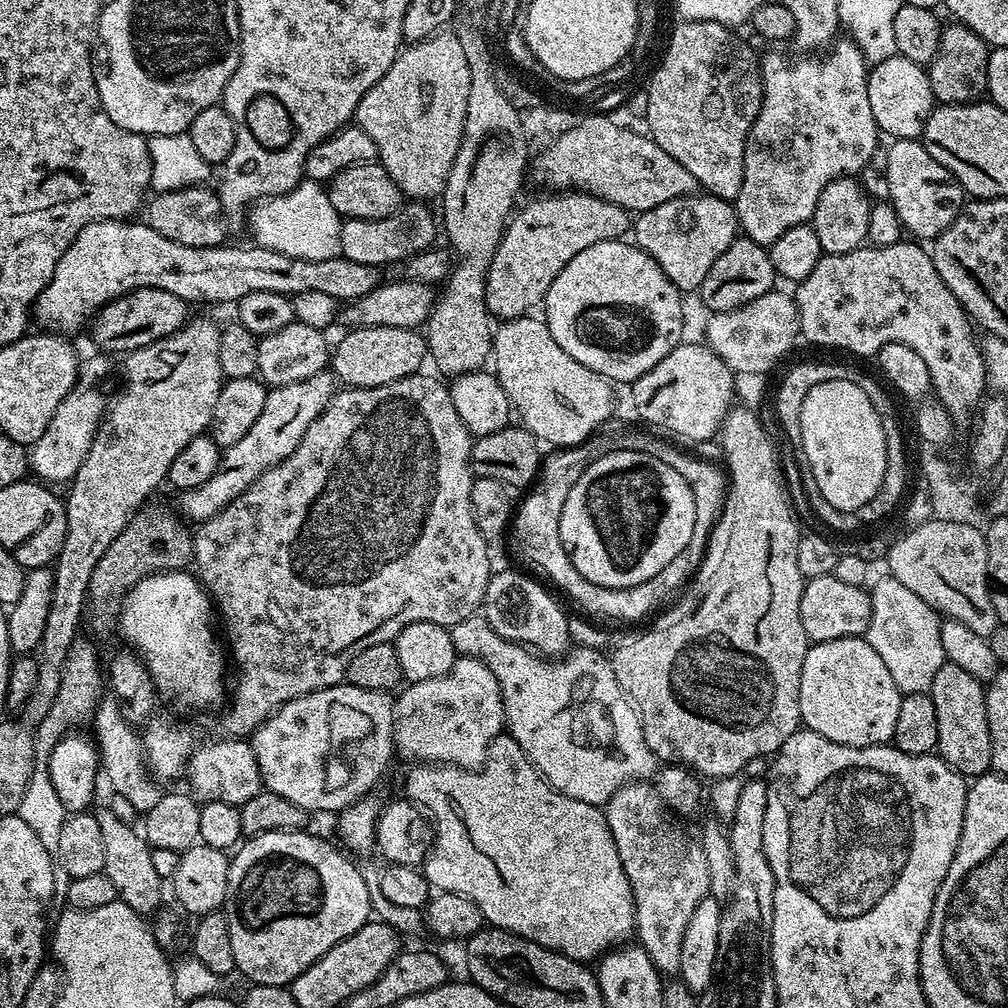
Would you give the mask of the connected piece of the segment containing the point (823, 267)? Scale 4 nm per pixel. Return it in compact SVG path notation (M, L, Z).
M901 242L894 246L861 246L850 250L846 254L821 255L818 266L814 266L814 270L810 270L808 277L795 285L794 299L798 310L798 318L800 319L800 336L803 339L808 339L812 344L821 344L824 348L845 348L846 351L853 352L856 356L868 356L868 358L875 357L876 353L882 350L882 346L886 346L890 342L910 346L910 350L915 350L921 356L922 362L926 362L926 370L930 370L932 392L935 399L939 400L942 406L946 406L946 410L952 417L960 418L960 416L966 415L967 412L975 413L978 405L986 395L986 373L982 352L978 347L978 340L976 344L975 334L972 333L972 328L974 329L973 321L958 302L958 298L954 298L954 294L950 294L950 286L946 286L946 282L942 282L938 270L934 270L931 255L925 249L923 252L920 249L923 247L919 243L911 243Z

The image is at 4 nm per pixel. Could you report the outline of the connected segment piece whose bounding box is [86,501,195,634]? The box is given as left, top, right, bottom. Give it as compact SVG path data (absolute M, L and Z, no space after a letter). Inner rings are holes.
M153 502L141 505L91 572L86 599L86 622L87 625L89 622L91 630L96 634L106 633L111 624L113 627L115 608L138 581L158 572L183 571L195 559L193 535L184 526L185 521L166 505Z

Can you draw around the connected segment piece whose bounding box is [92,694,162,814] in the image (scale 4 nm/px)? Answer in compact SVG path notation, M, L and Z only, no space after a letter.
M108 694L100 698L92 717L92 724L95 724L94 728L97 731L96 745L100 753L103 775L105 772L109 784L121 796L120 800L125 805L133 807L139 814L149 812L158 802L162 788L148 771L141 735L125 719L120 703L114 695Z

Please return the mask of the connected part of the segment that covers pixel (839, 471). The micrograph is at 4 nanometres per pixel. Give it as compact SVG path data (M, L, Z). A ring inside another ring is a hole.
M828 381L822 382L821 385L816 385L810 390L802 402L799 447L802 451L804 450L802 452L803 459L810 462L810 470L814 470L814 482L818 482L818 490L822 490L822 498L826 498L826 502L830 502L831 506L837 507L838 510L859 513L860 508L866 506L870 502L870 498L874 498L874 494L878 494L878 486L882 486L882 478L886 471L886 434L883 432L879 414L875 412L874 406L870 404L869 398L859 388L858 384L852 381Z

